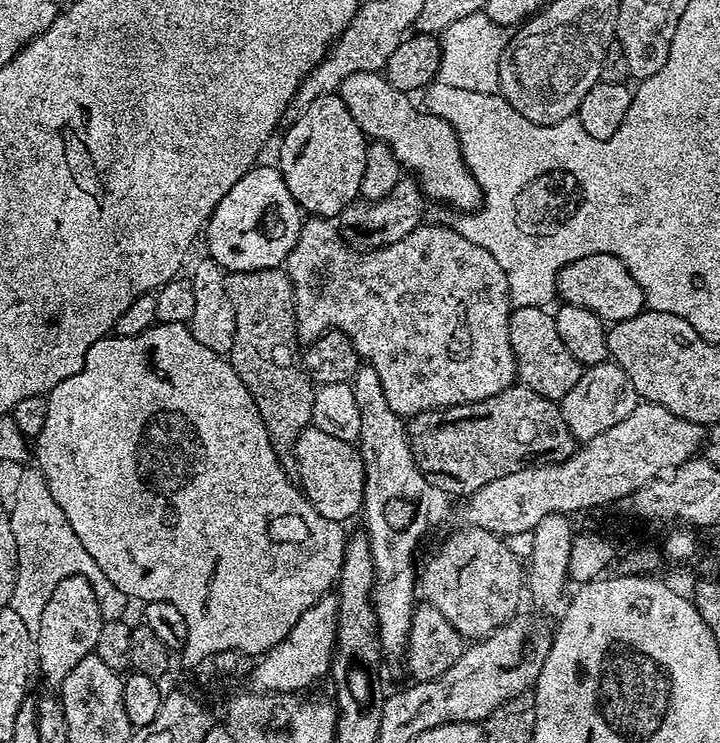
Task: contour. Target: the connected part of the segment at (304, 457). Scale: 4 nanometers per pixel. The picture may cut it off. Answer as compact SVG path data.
M309 426L296 439L296 470L299 487L304 497L322 514L330 518L348 522L351 516L359 517L364 506L364 460L355 443L342 441L326 434L325 431Z

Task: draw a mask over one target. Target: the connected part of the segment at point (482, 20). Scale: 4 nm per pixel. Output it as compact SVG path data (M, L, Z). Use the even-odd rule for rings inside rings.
M475 12L452 23L440 34L443 54L437 81L454 89L495 95L500 88L501 54L511 37L509 29L495 23L484 12Z

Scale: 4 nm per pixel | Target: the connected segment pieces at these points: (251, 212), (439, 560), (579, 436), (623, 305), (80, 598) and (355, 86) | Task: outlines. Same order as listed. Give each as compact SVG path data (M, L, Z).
M261 163L251 168L218 202L218 206L212 212L212 219L208 221L206 240L208 236L207 255L214 262L218 262L225 273L229 272L253 272L254 270L266 270L267 268L281 267L287 261L290 253L300 237L302 227L302 209L296 203L296 199L290 194L290 186L286 186L284 175L279 167Z
M460 526L460 529L433 554L428 565L423 565L418 576L418 588L427 603L438 606L451 624L456 627L458 634L465 641L475 642L497 632L501 626L517 615L520 608L520 595L526 592L526 568L514 553L508 549L509 541L496 535L490 530Z
M605 362L585 367L574 390L570 390L570 394L559 401L559 406L570 434L574 434L577 442L587 442L610 430L610 426L618 426L618 422L622 422L622 418L626 418L626 414L630 414L637 403L634 382L626 378L626 370L622 370L617 364Z
M590 254L570 262L558 274L556 290L563 303L582 306L605 322L629 320L646 308L644 291L634 282L634 274L614 254Z
M71 575L58 582L46 602L39 634L34 638L34 654L39 673L41 670L52 687L59 687L78 662L95 651L103 621L96 588L85 576Z
M378 72L350 74L350 78L342 82L338 95L342 102L346 102L346 110L350 110L350 115L354 122L358 122L365 137L388 144L400 165L413 172L409 173L418 181L429 201L440 200L436 202L453 209L460 208L456 210L475 210L480 207L480 184L464 161L460 139L450 122L423 107L415 108L409 93L398 90Z

